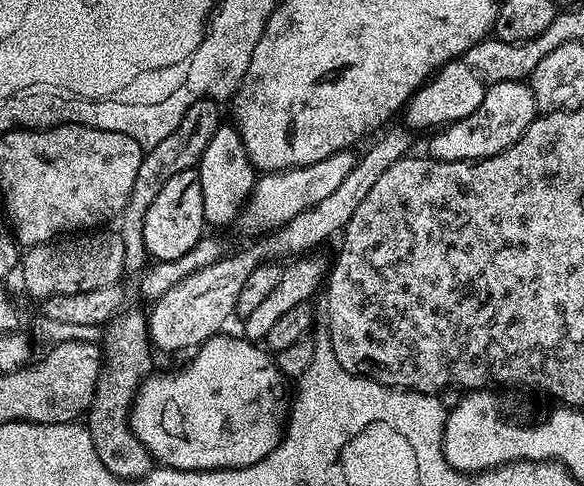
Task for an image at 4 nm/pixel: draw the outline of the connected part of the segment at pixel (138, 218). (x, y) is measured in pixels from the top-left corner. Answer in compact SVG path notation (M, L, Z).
M197 99L187 109L187 113L175 125L175 133L170 133L159 141L159 145L148 148L142 154L139 173L135 176L135 185L127 197L127 205L121 211L119 216L119 234L123 241L123 257L125 266L130 272L140 272L147 263L147 252L145 242L143 241L143 221L147 217L147 209L151 209L151 201L155 201L156 195L175 177L175 173L183 173L190 169L196 168L201 161L203 149L215 137L215 133L223 125L221 111L218 100L215 99Z

